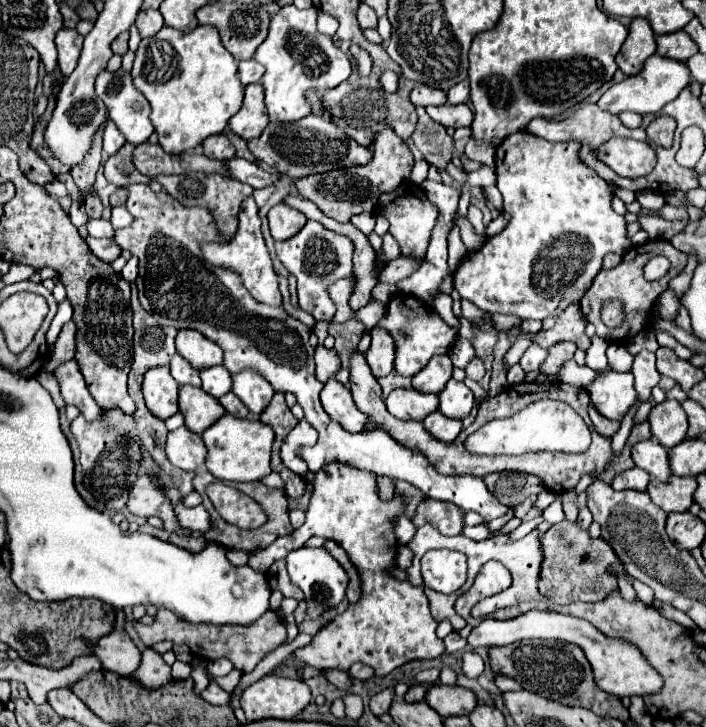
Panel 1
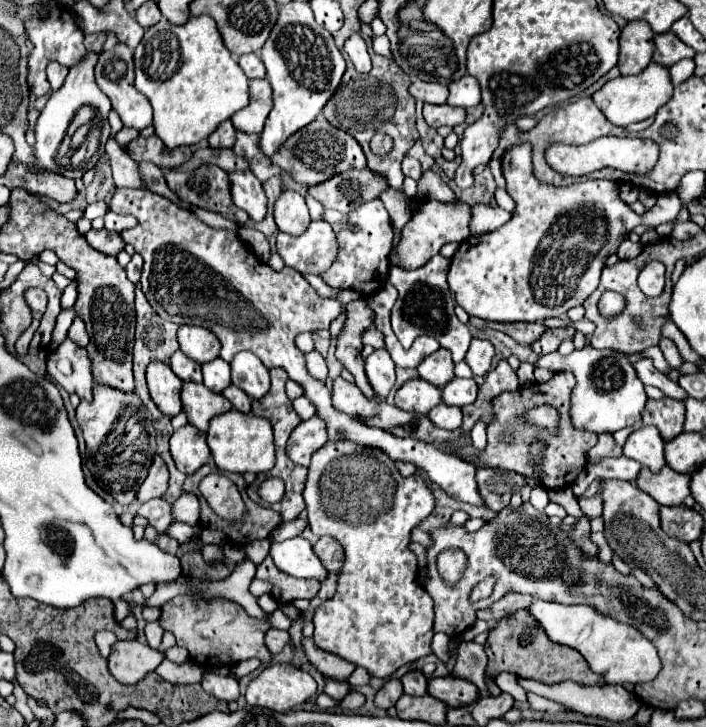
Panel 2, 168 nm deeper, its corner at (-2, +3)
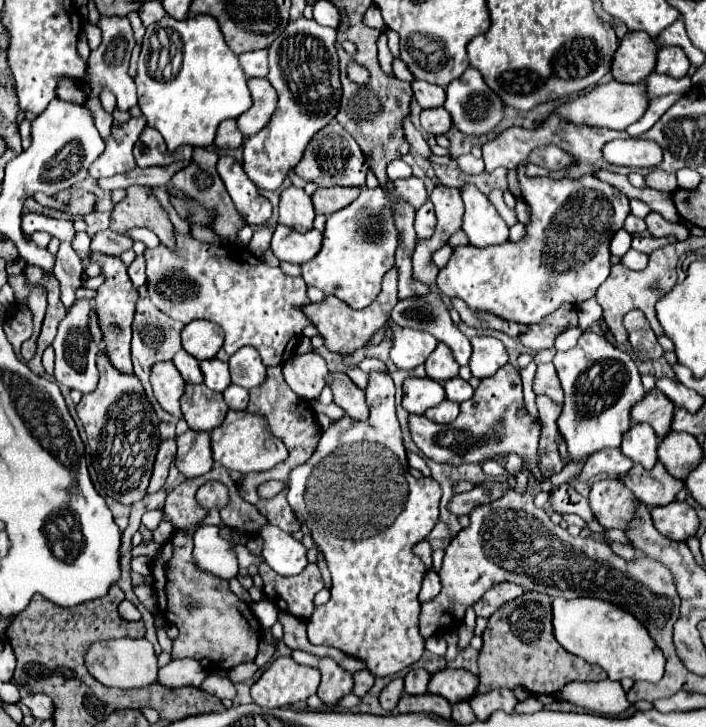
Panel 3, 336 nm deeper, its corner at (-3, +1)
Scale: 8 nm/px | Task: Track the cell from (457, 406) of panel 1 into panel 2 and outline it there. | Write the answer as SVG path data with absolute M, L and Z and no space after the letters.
M454 377L442 389L442 401L446 405L454 405L454 407L464 407L464 405L476 401L476 395L478 395L478 385L474 379Z

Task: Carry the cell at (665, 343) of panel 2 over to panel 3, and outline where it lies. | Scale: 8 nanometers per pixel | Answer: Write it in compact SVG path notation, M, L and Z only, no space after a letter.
M631 311L625 317L625 327L627 327L629 341L633 345L633 353L637 359L651 361L651 359L657 359L663 355L663 349L657 343L655 333L651 331L649 323L645 321L645 315L641 315L639 311Z

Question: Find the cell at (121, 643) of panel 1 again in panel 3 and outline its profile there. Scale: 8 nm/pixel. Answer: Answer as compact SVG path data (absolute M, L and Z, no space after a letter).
M111 639L111 641L95 641L89 645L85 653L87 671L107 687L133 689L133 687L149 687L157 681L157 655L153 645L147 639Z

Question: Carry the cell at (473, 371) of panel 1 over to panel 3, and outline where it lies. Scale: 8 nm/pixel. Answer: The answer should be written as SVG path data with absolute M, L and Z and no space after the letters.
M471 337L471 345L473 355L469 367L477 379L491 377L509 359L505 345L495 337Z

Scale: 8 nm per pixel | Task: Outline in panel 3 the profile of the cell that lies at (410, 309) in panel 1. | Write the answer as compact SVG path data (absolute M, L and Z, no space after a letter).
M393 325L391 329L395 331L391 361L397 365L397 369L409 371L409 369L415 369L417 365L423 365L425 359L435 351L435 347L439 343L427 331L401 329L397 325Z

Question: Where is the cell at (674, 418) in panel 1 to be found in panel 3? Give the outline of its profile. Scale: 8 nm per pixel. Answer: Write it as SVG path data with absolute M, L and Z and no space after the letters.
M655 387L645 393L641 401L633 405L631 421L633 423L649 423L659 439L663 439L671 431L675 405Z

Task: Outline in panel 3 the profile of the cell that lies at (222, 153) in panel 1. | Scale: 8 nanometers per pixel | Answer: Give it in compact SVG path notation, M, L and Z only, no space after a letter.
M225 119L219 129L217 129L217 137L215 137L215 147L217 149L237 149L241 147L245 141L245 135L237 129L237 123L235 119Z

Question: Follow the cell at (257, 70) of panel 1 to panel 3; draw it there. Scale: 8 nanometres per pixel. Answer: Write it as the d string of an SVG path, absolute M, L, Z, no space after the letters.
M267 49L261 51L249 51L239 55L239 63L247 77L267 77Z

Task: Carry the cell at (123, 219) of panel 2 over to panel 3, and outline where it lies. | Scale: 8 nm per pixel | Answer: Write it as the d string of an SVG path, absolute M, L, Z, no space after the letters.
M131 229L131 231L129 231L129 237L131 237L133 241L143 241L149 249L153 249L153 247L159 245L159 239L157 239L149 229Z

